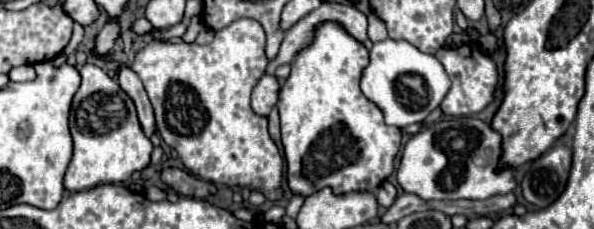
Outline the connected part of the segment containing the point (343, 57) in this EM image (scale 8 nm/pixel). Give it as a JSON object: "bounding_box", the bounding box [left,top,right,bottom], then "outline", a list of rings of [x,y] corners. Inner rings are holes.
{"bounding_box":[277,21,401,197],"outline":[[[323,21],[313,33],[311,45],[295,55],[291,73],[281,87],[277,101],[283,153],[287,161],[287,187],[299,197],[309,197],[323,187],[331,187],[335,195],[375,191],[393,173],[393,163],[401,147],[401,129],[385,125],[381,109],[359,89],[363,69],[369,65],[369,51],[365,45],[351,37],[337,21]]]}

